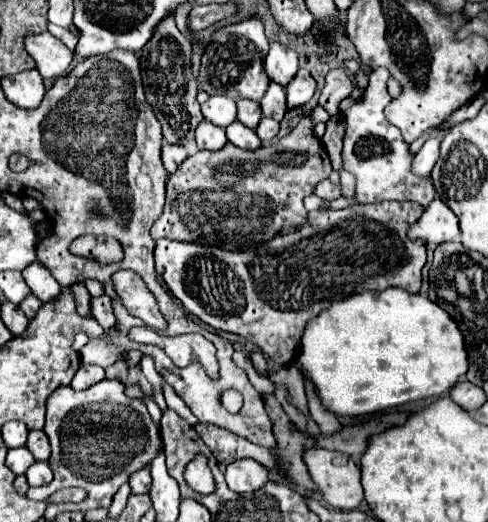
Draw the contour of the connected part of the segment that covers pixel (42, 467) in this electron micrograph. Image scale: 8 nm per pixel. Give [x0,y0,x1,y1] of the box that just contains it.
[28,462,52,486]

